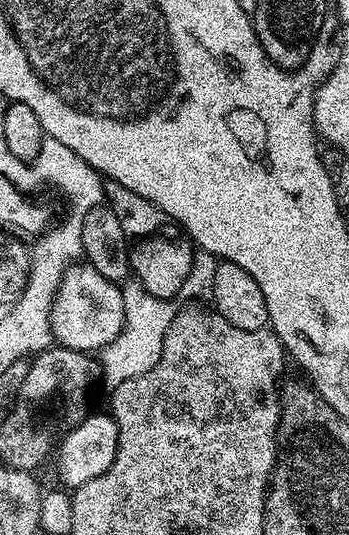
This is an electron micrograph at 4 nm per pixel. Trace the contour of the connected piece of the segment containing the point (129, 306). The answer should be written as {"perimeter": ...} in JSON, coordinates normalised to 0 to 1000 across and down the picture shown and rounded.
{"perimeter":[[[364,529],[350,542],[355,617],[287,658],[292,714],[324,729],[384,703],[424,695],[453,677],[473,624],[504,589],[501,576],[476,561],[433,555],[398,529]]]}

